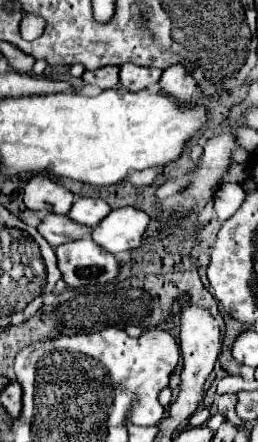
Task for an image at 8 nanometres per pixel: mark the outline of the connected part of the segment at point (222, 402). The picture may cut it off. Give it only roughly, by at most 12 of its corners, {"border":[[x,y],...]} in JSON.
{"border":[[236,395],[216,397],[216,409],[234,425],[242,425],[236,415]]}

